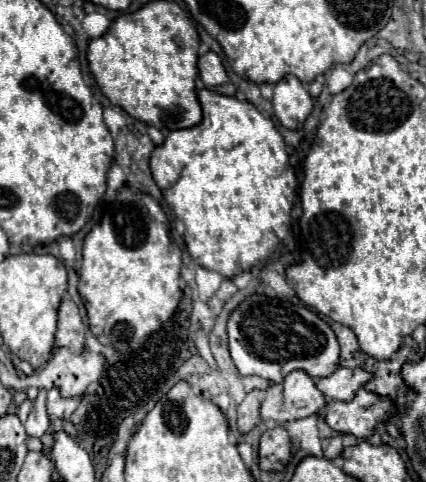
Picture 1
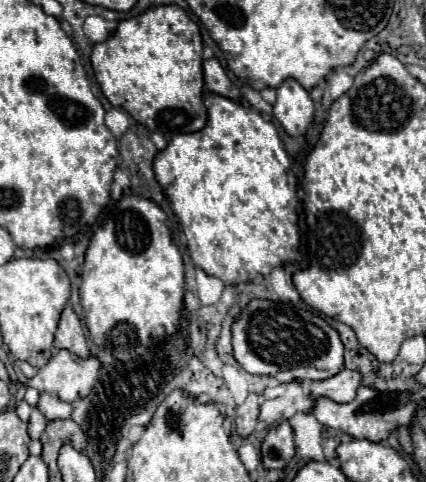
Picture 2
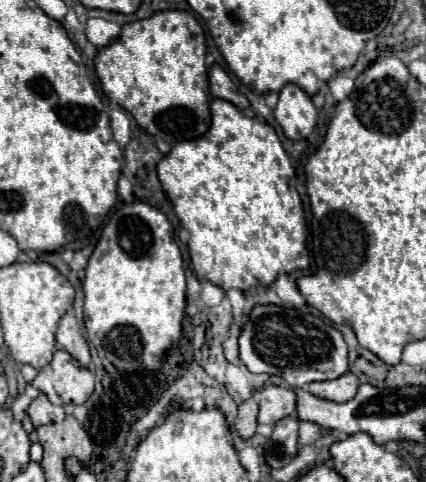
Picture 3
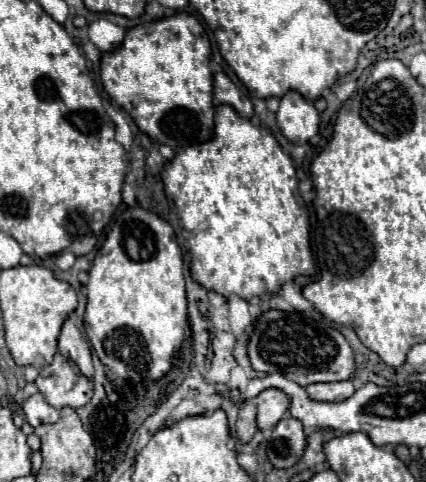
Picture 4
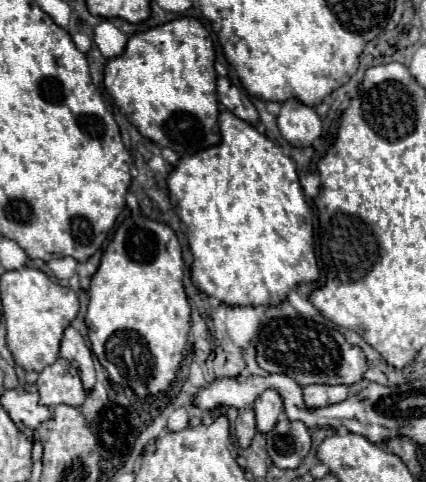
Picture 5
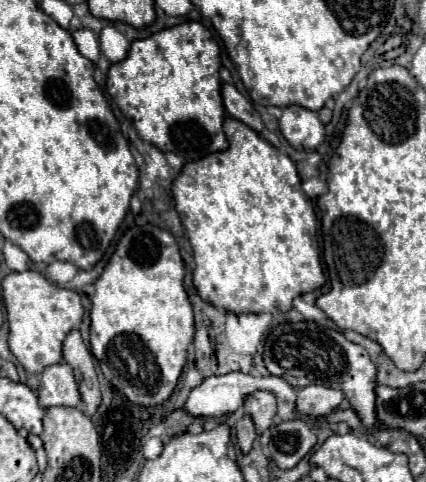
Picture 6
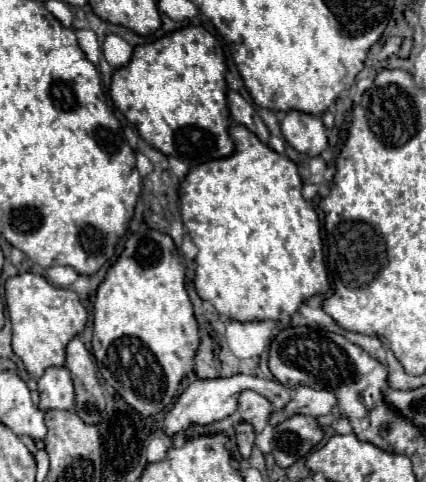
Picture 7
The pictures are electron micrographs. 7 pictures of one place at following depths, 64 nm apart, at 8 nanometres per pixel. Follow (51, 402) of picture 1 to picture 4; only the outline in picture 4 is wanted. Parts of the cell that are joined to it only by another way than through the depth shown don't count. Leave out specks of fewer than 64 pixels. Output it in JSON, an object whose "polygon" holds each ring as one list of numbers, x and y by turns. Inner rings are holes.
{"polygon":[[32,394,28,400,22,402,22,412,24,412,24,418,30,426,38,426,38,424,46,424,46,422,56,422,60,418,58,410,50,404,44,402,44,396,42,394]]}

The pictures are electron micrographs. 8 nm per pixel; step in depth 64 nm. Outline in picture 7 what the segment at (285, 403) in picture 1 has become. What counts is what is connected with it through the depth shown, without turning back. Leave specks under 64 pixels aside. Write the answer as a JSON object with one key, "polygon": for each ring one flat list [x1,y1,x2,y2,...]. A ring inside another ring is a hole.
{"polygon":[[244,390,240,394,240,400,238,400,240,422,252,424,254,432,264,430,264,426,268,424,270,414,272,414,272,404,264,396,256,394,254,390]]}

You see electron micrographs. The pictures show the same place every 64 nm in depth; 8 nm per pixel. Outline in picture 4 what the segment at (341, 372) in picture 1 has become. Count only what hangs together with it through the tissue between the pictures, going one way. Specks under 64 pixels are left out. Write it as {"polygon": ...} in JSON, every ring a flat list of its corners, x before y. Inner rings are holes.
{"polygon":[[352,380,328,382,328,384,310,384,310,386,306,386,306,392,308,392,308,396,312,396,312,400,342,402,354,394,354,386,352,386]]}

